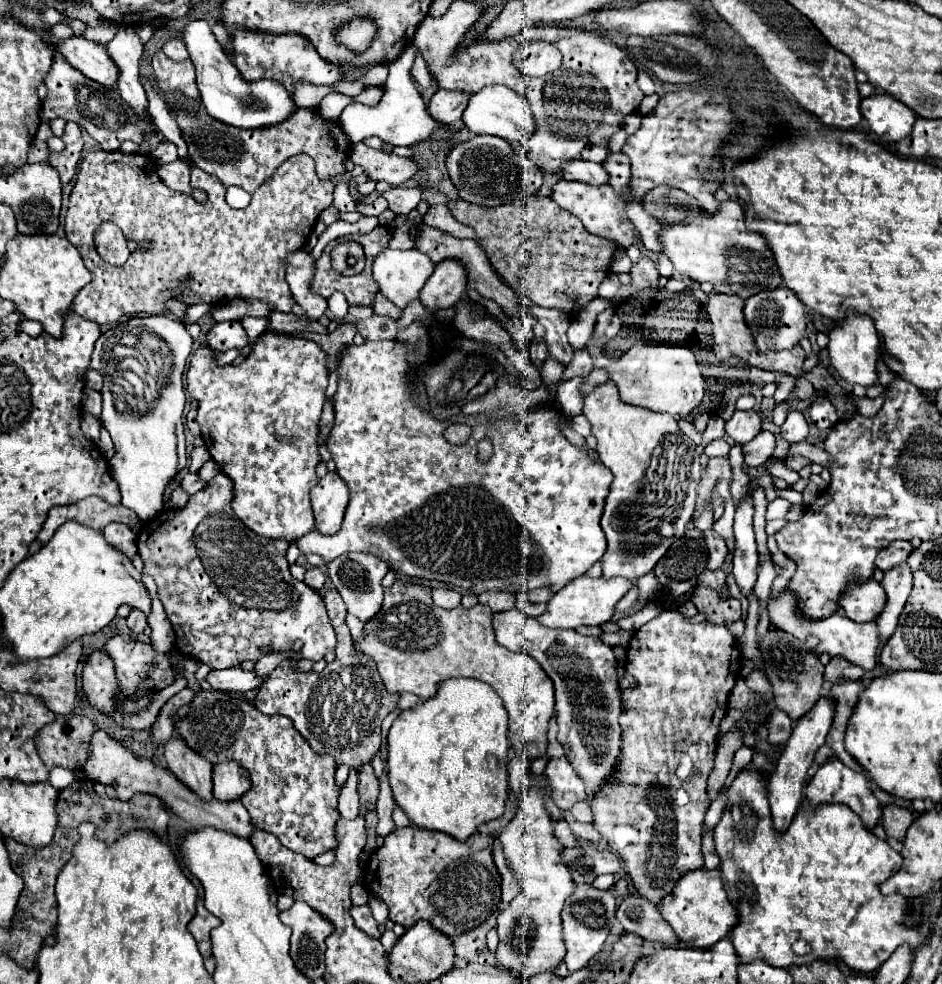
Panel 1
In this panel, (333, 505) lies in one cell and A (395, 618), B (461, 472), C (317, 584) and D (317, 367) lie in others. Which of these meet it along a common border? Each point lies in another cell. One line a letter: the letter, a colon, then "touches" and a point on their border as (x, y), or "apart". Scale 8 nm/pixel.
A: apart
B: touches (344, 510)
C: apart
D: touches (310, 505)

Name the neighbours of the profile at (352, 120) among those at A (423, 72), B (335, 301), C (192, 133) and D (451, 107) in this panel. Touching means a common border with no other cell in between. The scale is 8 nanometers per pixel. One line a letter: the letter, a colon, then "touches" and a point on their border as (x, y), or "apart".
A: touches (412, 76)
B: apart
C: touches (344, 132)
D: touches (436, 119)

